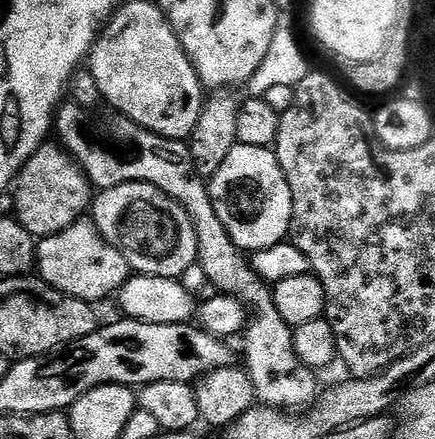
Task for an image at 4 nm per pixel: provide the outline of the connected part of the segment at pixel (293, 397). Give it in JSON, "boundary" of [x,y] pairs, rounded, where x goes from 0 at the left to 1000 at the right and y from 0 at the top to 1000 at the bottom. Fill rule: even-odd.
{"boundary":[[[143,239],[126,262],[126,305],[140,312],[138,330],[177,367],[207,417],[234,435],[274,419],[336,415],[409,460],[421,483],[439,492],[453,549],[453,604],[467,610],[474,645],[492,651],[492,663],[529,670],[577,699],[582,718],[559,763],[559,834],[572,845],[577,875],[586,875],[591,916],[662,936],[715,925],[733,902],[731,854],[678,811],[674,745],[641,720],[625,658],[584,622],[566,581],[536,554],[522,519],[513,519],[513,501],[503,501],[503,483],[494,483],[474,408],[448,392],[448,364],[439,364],[432,330],[414,314],[377,314],[331,296],[285,264],[271,267],[271,278],[202,278],[195,269],[202,267],[191,244]]]}

